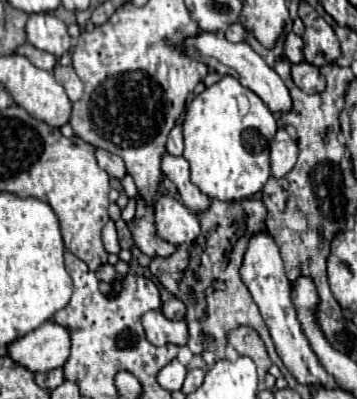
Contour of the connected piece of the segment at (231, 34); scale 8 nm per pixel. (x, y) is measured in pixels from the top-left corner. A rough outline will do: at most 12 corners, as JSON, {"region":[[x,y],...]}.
{"region":[[241,22],[227,28],[225,38],[229,42],[245,42],[247,30]]}

